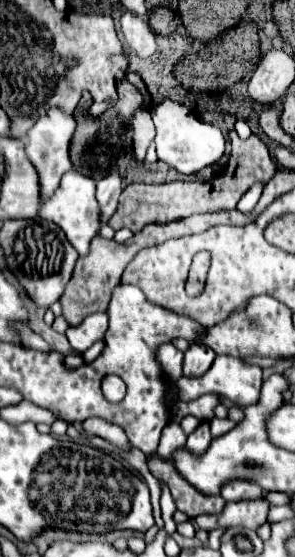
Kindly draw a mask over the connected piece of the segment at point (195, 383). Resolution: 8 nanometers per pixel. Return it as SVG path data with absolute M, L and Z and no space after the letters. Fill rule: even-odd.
M217 355L211 369L197 379L181 377L177 381L179 397L185 401L189 389L205 389L207 393L219 393L243 407L255 405L261 391L261 367L249 365L231 355Z

